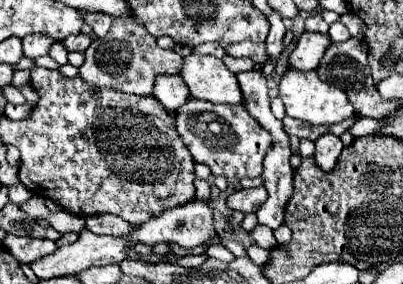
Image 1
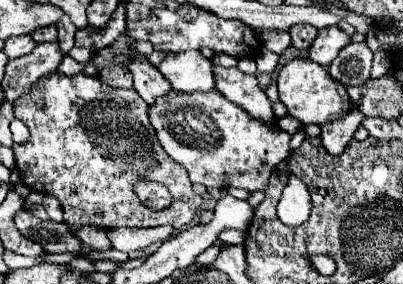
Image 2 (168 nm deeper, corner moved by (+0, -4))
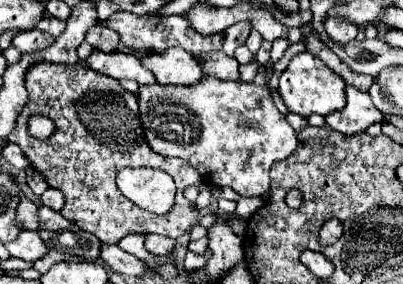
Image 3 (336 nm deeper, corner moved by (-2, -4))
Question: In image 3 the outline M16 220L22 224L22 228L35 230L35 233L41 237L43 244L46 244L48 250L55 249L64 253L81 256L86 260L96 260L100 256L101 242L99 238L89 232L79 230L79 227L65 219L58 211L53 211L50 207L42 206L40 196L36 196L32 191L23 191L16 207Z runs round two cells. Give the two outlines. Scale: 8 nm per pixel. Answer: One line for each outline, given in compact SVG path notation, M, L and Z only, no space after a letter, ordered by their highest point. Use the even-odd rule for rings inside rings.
M23 191L16 207L16 220L22 224L22 228L37 230L39 228L38 209L42 206L40 196L36 196L32 191Z
M39 206L38 221L39 228L35 233L41 237L48 250L55 249L79 255L87 261L94 261L100 256L100 239L89 232L79 230L79 227L65 219L60 212Z

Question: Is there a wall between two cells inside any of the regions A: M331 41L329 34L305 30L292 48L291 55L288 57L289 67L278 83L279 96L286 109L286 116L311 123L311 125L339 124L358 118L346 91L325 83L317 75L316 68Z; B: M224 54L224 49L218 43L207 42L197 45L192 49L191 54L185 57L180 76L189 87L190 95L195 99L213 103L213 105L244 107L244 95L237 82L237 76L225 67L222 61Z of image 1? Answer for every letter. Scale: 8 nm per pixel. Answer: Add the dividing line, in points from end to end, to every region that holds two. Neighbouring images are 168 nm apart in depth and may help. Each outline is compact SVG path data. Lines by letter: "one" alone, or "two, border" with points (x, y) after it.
A: two, border (288, 69), (302, 70), (315, 70)
B: two, border (190, 55), (212, 54), (221, 58)

